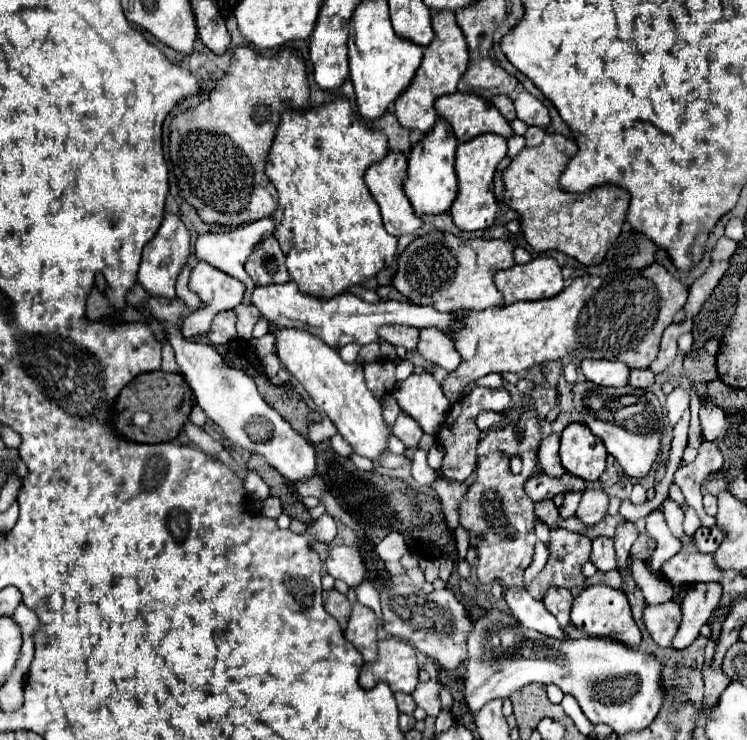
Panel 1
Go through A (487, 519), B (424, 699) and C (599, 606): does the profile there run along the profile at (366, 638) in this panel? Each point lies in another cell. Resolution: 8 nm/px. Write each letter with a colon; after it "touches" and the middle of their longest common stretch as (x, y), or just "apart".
A: apart
B: apart
C: apart

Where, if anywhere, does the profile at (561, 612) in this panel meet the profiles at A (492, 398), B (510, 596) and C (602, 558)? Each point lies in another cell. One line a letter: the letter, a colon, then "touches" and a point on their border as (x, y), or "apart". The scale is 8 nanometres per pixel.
A: apart
B: touches (552, 614)
C: apart

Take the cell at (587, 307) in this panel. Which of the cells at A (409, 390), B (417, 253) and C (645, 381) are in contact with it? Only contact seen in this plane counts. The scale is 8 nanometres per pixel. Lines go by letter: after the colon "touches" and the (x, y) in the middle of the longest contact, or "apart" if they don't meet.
A: touches (445, 396)
B: touches (481, 309)
C: touches (640, 368)

